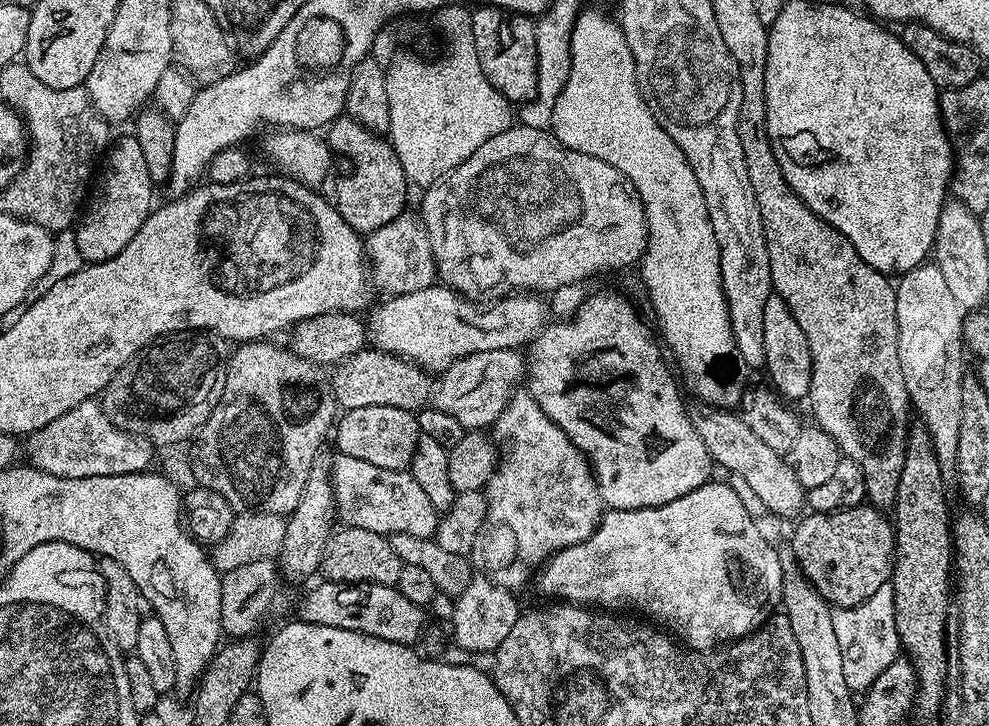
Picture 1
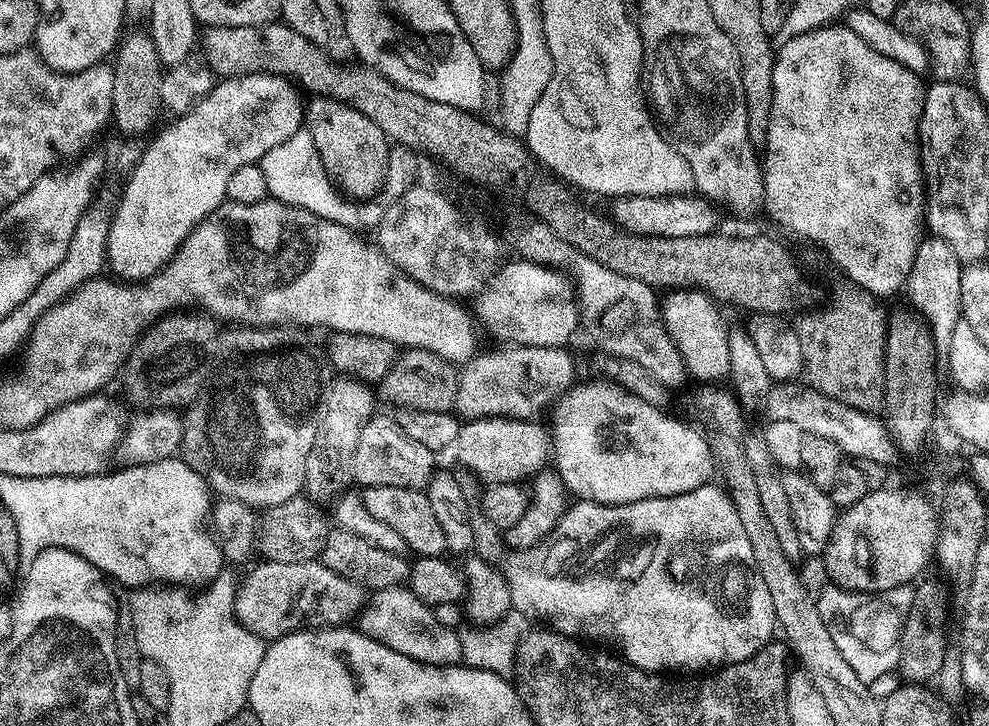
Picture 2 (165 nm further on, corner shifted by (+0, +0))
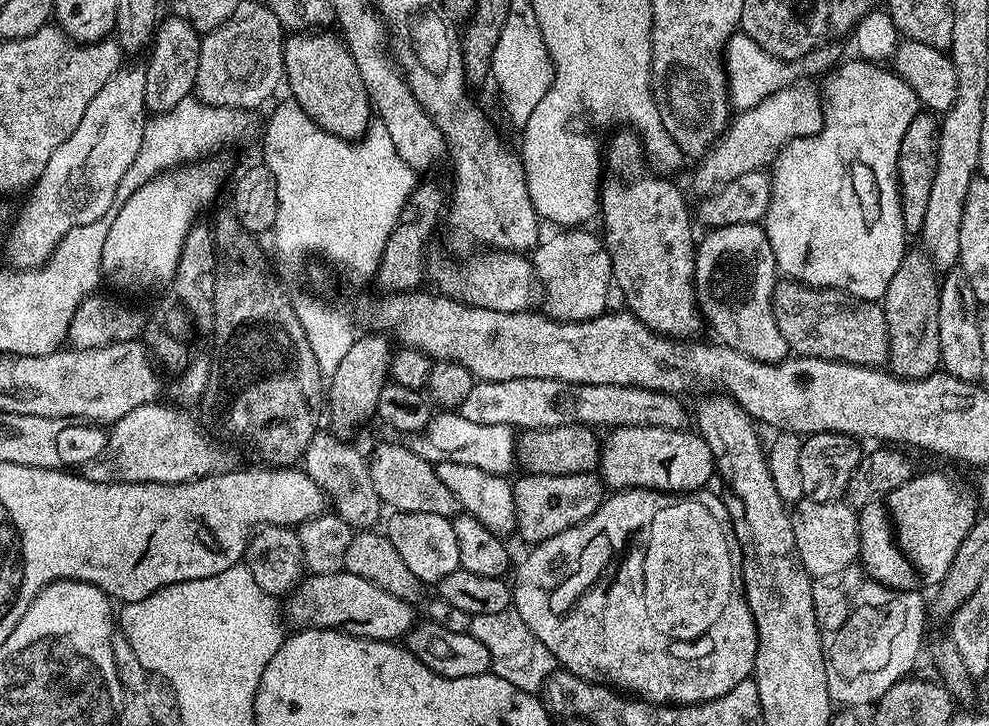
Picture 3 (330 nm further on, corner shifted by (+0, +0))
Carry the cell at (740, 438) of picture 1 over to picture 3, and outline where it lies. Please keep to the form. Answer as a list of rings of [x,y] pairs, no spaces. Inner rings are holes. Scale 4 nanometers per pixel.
[[[805,498],[795,505],[792,529],[800,565],[809,576],[815,578],[838,574],[838,570],[846,570],[857,563],[860,554],[860,518],[851,503],[840,500],[814,502]]]

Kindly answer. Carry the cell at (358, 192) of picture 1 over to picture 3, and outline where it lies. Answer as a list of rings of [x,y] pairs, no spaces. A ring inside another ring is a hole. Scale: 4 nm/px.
[[[300,30],[284,41],[284,74],[291,99],[322,130],[340,140],[357,141],[373,123],[372,104],[347,44],[335,31]]]

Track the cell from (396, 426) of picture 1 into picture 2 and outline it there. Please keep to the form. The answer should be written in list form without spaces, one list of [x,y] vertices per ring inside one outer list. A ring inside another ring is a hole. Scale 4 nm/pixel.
[[[373,414],[366,426],[362,426],[362,434],[356,447],[356,466],[352,470],[353,481],[364,488],[402,486],[427,489],[437,467],[437,457],[430,450],[426,450],[422,442],[414,442],[414,438],[410,438],[410,434],[406,434],[395,415],[380,415]]]

